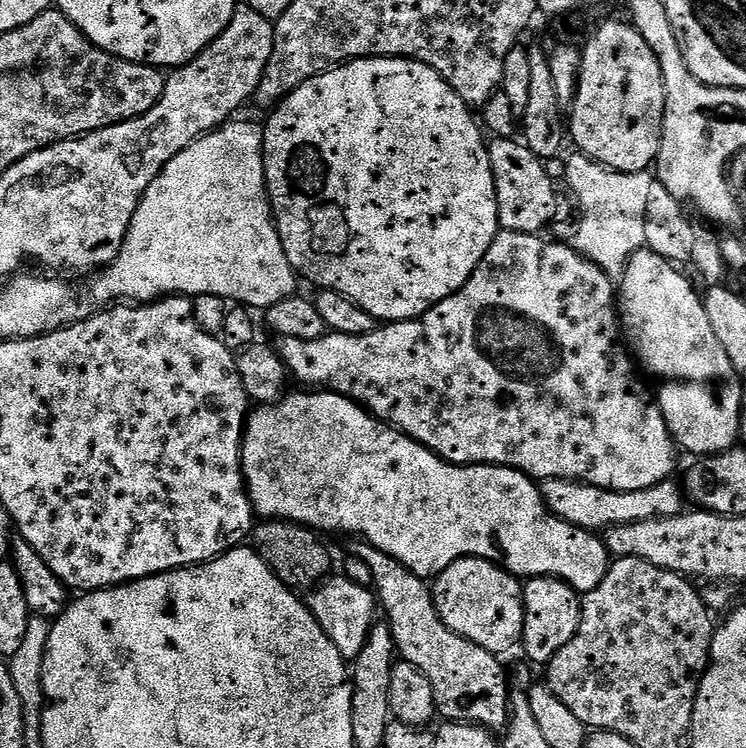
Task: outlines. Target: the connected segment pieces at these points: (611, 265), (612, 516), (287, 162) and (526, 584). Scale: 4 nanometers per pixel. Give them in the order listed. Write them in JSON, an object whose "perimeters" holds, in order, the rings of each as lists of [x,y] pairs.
{"perimeters":[[[[575,154],[568,160],[564,176],[580,207],[580,225],[576,228],[574,247],[587,260],[593,260],[607,276],[623,277],[632,256],[645,247],[646,202],[654,176],[647,172],[616,172],[613,168]]],[[[667,479],[646,490],[638,490],[637,492],[611,492],[605,488],[596,488],[592,484],[581,484],[574,480],[545,480],[540,484],[540,492],[544,496],[544,501],[548,509],[558,518],[562,518],[568,524],[573,524],[575,528],[603,530],[611,528],[614,524],[633,524],[639,520],[649,520],[655,516],[676,516],[678,513],[685,511],[685,493],[682,491],[679,483],[676,483],[677,485],[672,483],[671,479]]],[[[370,56],[366,60],[350,60],[346,64],[339,64],[336,68],[332,68],[328,72],[318,74],[314,78],[310,78],[306,82],[302,82],[302,86],[298,86],[285,100],[280,101],[275,108],[271,109],[268,124],[263,125],[264,129],[264,182],[268,185],[268,202],[272,206],[272,219],[275,223],[282,246],[286,250],[286,258],[290,262],[292,269],[296,271],[297,277],[309,280],[312,284],[317,284],[317,289],[323,290],[329,288],[338,294],[342,294],[346,298],[350,298],[358,306],[362,306],[362,310],[366,310],[366,314],[370,314],[377,322],[395,322],[398,320],[417,320],[423,312],[428,312],[438,302],[442,302],[446,298],[450,298],[450,294],[454,294],[462,286],[466,286],[466,282],[474,274],[476,267],[486,258],[486,252],[490,250],[490,246],[494,242],[494,238],[501,232],[500,219],[498,218],[498,202],[496,201],[496,191],[494,190],[494,174],[490,166],[490,158],[488,157],[488,144],[484,140],[485,133],[482,131],[481,125],[474,117],[473,109],[462,102],[462,98],[458,98],[458,94],[449,86],[438,73],[430,66],[426,66],[417,60],[405,60],[398,56]]],[[[533,576],[525,579],[522,584],[524,590],[524,635],[522,649],[533,660],[533,665],[547,666],[578,634],[578,626],[582,618],[582,596],[573,590],[564,580],[553,576]]]]}

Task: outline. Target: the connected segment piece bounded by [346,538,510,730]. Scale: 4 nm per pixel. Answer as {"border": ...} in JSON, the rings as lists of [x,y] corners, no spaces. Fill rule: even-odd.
{"border":[[[352,538],[347,541],[348,556],[360,559],[370,566],[372,588],[382,609],[382,616],[390,626],[396,643],[396,652],[403,663],[414,666],[430,678],[434,686],[437,713],[445,721],[462,724],[479,724],[489,730],[507,729],[510,715],[510,680],[504,676],[501,657],[490,650],[482,650],[474,642],[454,634],[442,622],[432,601],[429,581],[416,576],[390,554],[372,547],[367,542]]]}

